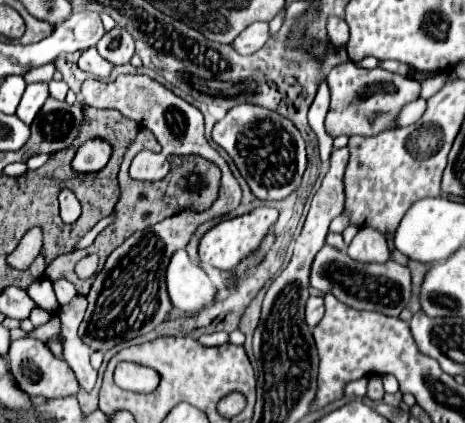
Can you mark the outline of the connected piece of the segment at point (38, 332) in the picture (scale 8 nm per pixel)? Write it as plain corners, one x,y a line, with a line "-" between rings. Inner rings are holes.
54,318
52,322
48,322
48,324
44,324
44,326
38,326
30,336
34,336
34,338
38,338
40,342
46,342
46,340
50,340
50,338
60,338
58,336
58,328
60,328
60,320
58,318

